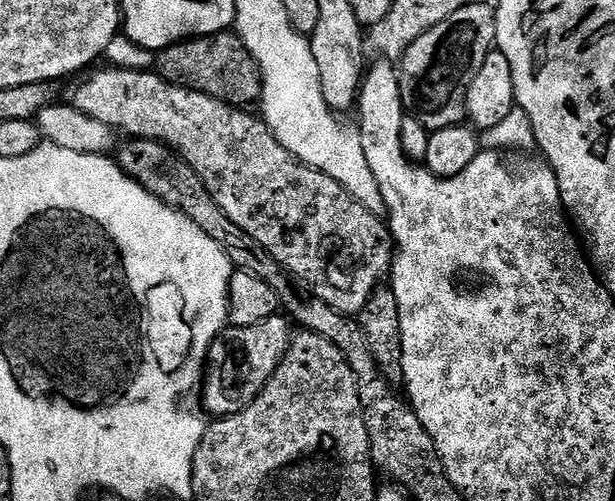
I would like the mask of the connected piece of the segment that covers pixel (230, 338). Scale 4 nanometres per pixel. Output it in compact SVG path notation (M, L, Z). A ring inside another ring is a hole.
M282 313L269 316L269 320L261 320L257 324L228 325L224 328L215 337L211 351L207 354L201 383L204 406L202 409L208 415L215 414L211 416L216 419L228 418L230 414L244 410L265 388L265 384L281 364L281 360L287 354L287 347L291 345L292 337L292 327Z

